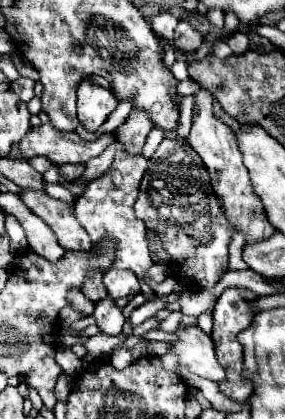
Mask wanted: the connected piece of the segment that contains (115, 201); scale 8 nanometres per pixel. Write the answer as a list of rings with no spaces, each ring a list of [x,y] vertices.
[[[120,150],[114,156],[112,166],[108,172],[96,180],[92,180],[86,188],[86,192],[76,200],[76,218],[88,232],[92,246],[100,244],[102,240],[112,240],[114,242],[114,260],[112,268],[130,268],[138,280],[154,280],[160,282],[166,278],[166,266],[154,264],[152,254],[148,250],[148,240],[146,240],[146,226],[142,220],[134,216],[134,202],[138,198],[138,184],[146,172],[148,160],[144,156],[134,156],[124,150]]]

